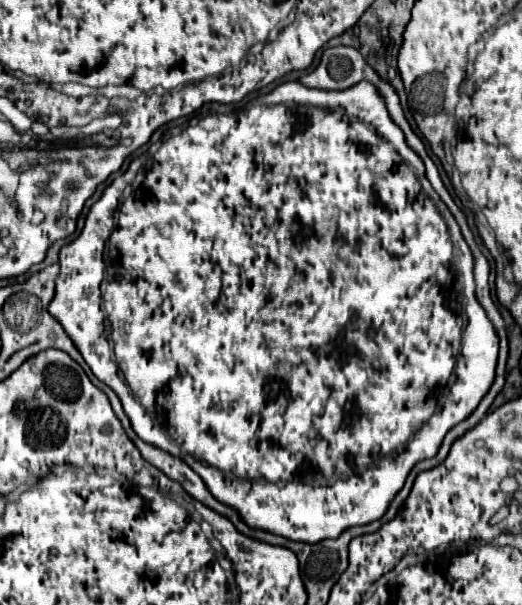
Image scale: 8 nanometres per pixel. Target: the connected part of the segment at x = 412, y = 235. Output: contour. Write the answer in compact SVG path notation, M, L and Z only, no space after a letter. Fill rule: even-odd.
M284 82L284 84L280 84L280 86L278 86L278 88L276 88L276 90L272 90L272 92L270 92L270 94L264 94L264 96L262 96L262 98L260 98L260 102L264 102L264 104L258 104L258 106L252 106L252 108L250 108L250 110L246 110L246 112L242 112L242 114L214 114L214 116L206 116L206 118L202 118L202 120L200 120L200 122L198 122L198 124L196 124L196 126L188 126L188 128L186 128L186 130L184 130L184 132L182 132L182 134L178 134L178 136L172 136L172 138L170 138L170 140L168 140L168 142L166 142L166 144L164 144L164 146L162 146L162 148L160 148L160 150L158 150L158 152L156 152L156 154L154 154L154 158L152 158L152 164L150 164L150 168L148 168L148 172L146 172L146 174L144 174L144 176L138 176L138 178L136 178L136 182L134 182L134 184L132 184L132 183L133 183L133 181L134 181L134 179L135 179L135 177L136 177L136 174L138 174L138 172L140 172L140 171L142 171L142 170L143 170L143 168L144 168L144 166L145 166L145 164L146 164L146 155L143 155L143 156L141 156L141 157L138 157L138 158L136 158L136 159L134 159L134 160L133 160L133 161L132 161L132 162L131 162L131 164L130 164L130 166L129 166L129 168L128 168L128 170L127 170L127 171L126 171L126 174L122 174L122 176L120 176L120 178L118 178L118 180L114 180L114 182L112 182L112 184L110 184L110 186L108 186L108 188L106 188L106 190L104 190L104 194L102 194L102 198L100 198L100 200L98 200L98 202L96 202L96 204L94 204L94 206L92 206L92 208L90 208L90 212L88 212L88 216L86 216L86 222L84 222L84 230L82 230L82 232L80 232L80 236L78 236L78 238L76 238L76 240L74 240L74 242L70 242L70 244L66 244L66 246L64 246L64 248L62 248L62 250L60 250L60 274L58 274L58 278L56 278L56 296L54 296L54 300L52 300L52 302L50 302L50 306L48 306L48 312L50 312L50 314L52 314L52 316L54 316L54 318L56 318L56 320L58 320L58 322L62 322L62 326L64 326L64 328L66 328L66 332L68 332L68 336L70 336L70 338L72 338L72 340L74 340L74 344L76 344L76 348L78 348L78 350L80 350L80 354L82 354L82 356L84 356L84 360L86 360L86 364L88 364L88 366L90 366L90 370L92 370L92 372L94 372L94 376L96 376L96 378L98 378L98 380L102 380L102 382L104 382L104 384L108 384L108 386L110 386L110 388L112 388L112 390L114 390L114 392L116 392L116 396L118 396L118 398L120 398L120 402L122 402L122 406L124 406L124 412L126 412L126 416L128 416L128 418L130 418L130 422L132 422L132 428L134 428L134 432L136 432L136 434L138 434L138 436L140 436L140 438L142 438L142 440L144 440L144 442L148 442L148 444L152 444L152 446L158 446L158 448L162 448L162 450L164 450L164 452L170 452L170 454L172 454L172 456L178 456L178 458L182 458L182 460L186 460L186 464L190 464L190 468L192 468L192 470L194 470L194 472L198 472L198 476L202 476L202 480L204 480L204 484L206 484L206 486L208 486L208 488L210 488L210 492L212 492L212 494L214 494L214 498L218 498L218 500L220 500L220 502L224 502L224 504L230 504L230 506L232 506L232 508L236 508L236 510L238 510L238 512L240 512L240 516L242 516L242 520L246 520L246 524L250 524L250 526L252 526L252 528L262 528L262 530L270 530L270 532L274 532L274 534L280 534L280 536L286 536L286 538L290 538L290 540L298 540L298 542L308 542L308 544L316 544L316 542L320 542L320 540L324 540L324 538L338 538L338 536L340 536L340 534L342 534L342 532L344 532L344 530L346 530L346 528L352 528L352 526L362 526L362 524L370 524L370 522L374 522L374 520L380 520L380 518L382 518L382 514L384 514L384 512L386 512L386 508L388 508L388 504L390 504L390 500L392 500L392 498L394 498L394 496L396 496L396 492L398 492L398 490L400 490L400 488L402 488L402 484L404 484L404 480L406 480L406 476L408 476L408 472L410 472L410 470L412 470L412 466L414 466L414 464L418 464L418 462L420 462L420 460L426 460L426 458L432 458L432 456L436 456L436 454L438 454L438 448L440 448L440 444L442 444L442 440L444 440L444 436L446 436L446 432L448 432L448 430L450 430L450 428L452 428L452 426L454 426L454 424L458 424L458 422L462 422L462 420L464 420L464 418L466 418L466 416L470 416L470 412L474 412L474 408L476 408L476 406L478 406L478 402L480 402L480 400L482 400L482 396L484 396L484 394L486 394L486 388L490 388L490 384L492 384L492 380L494 380L494 368L496 368L496 360L498 360L498 336L496 336L496 332L494 332L494 326L490 326L490 320L488 320L488 318L484 318L484 324L482 324L482 316L486 316L486 314L484 314L484 310L482 310L482 308L480 308L480 306L478 306L478 300L476 300L476 298L474 298L474 276L472 276L472 254L470 254L470 250L468 250L468 244L466 244L466 242L464 242L464 238L462 238L462 234L460 234L460 226L458 226L458 224L456 224L456 220L454 220L454 216L452 216L452 214L450 214L450 212L448 212L448 210L446 210L446 208L444 208L444 206L442 206L442 202L440 202L440 198L438 198L438 196L434 196L434 198L432 198L432 200L434 200L434 202L436 202L436 206L438 206L438 208L440 208L440 212L438 212L438 208L436 208L436 206L434 206L434 204L432 204L432 200L430 200L430 198L428 198L428 196L426 196L426 194L424 194L424 190L422 190L422 186L428 186L428 180L426 180L426 176L424 176L424 164L422 164L422 160L420 160L420 158L418 158L418 156L416 156L416 154L414 154L414 152L412 152L412 150L410 150L410 148L408 148L408 144L406 144L406 140L404 140L404 134L402 134L402 130L400 130L400 128L398 128L398 126L396 126L396 124L394 124L394 122L392 122L392 120L390 120L390 116L388 116L388 112L386 112L386 106L384 106L384 100L382 100L382 96L378 96L378 92L376 92L376 88L374 88L374 86L372 86L372 84L366 84L366 82L362 82L362 84L356 84L356 86L354 86L354 88L348 88L348 90L346 90L346 92L324 92L324 90L312 90L312 88L306 88L306 86L302 86L302 84L300 84L300 82ZM294 104L310 104L310 106L314 106L314 108L294 108ZM131 184L132 184L132 196L128 196L128 198L124 198L124 202L122 202L122 208L120 208L120 218L118 218L118 228L116 228L116 230L114 230L114 232L112 232L112 226L114 226L114 212L116 212L116 208L118 208L118 204L120 204L120 203L121 203L121 200L122 200L122 199L123 199L123 192L124 192L124 190L125 190L125 188L126 188L126 187L127 187L127 186L129 186L129 185L131 185ZM109 238L110 238L110 246L108 246L108 254L106 254L106 264L104 264L104 246L106 246L106 244L107 244L107 242L108 242L108 239L109 239ZM102 300L104 300L104 310L106 310L106 314L108 314L108 324L110 324L110 334L112 334L112 340L114 340L114 354L116 354L116 360L118 360L118 366L116 366L116 364L114 364L114 358L112 358L112 354L113 354L113 349L112 349L112 348L111 348L111 346L110 346L110 344L109 344L109 341L108 341L108 330L106 330L106 320L104 320L104 312L102 312L102 308L100 308L100 304L102 304ZM118 368L120 368L120 370L122 370L122 372L126 372L126 382L128 382L128 386L130 386L130 388L132 388L132 394L134 394L134 396L136 396L136 400L134 400L134 396L130 396L130 388L128 388L128 386L127 386L127 384L126 384L126 382L125 382L125 380L124 380L124 378L123 378L123 377L122 377L122 372L120 372L120 370L119 370L119 369L118 369Z

